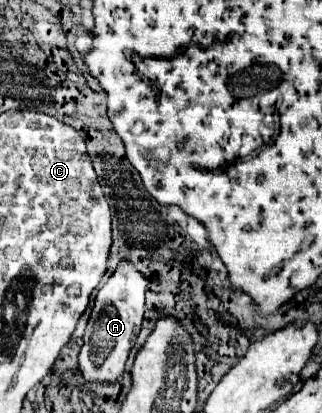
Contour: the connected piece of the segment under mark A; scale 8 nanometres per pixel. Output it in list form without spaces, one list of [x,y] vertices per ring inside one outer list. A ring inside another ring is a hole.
[[[121,260],[117,270],[109,276],[107,284],[97,292],[95,306],[91,310],[85,344],[79,352],[79,370],[91,382],[113,382],[123,374],[129,350],[139,336],[143,312],[145,312],[145,290],[149,278],[143,276],[133,262]]]

